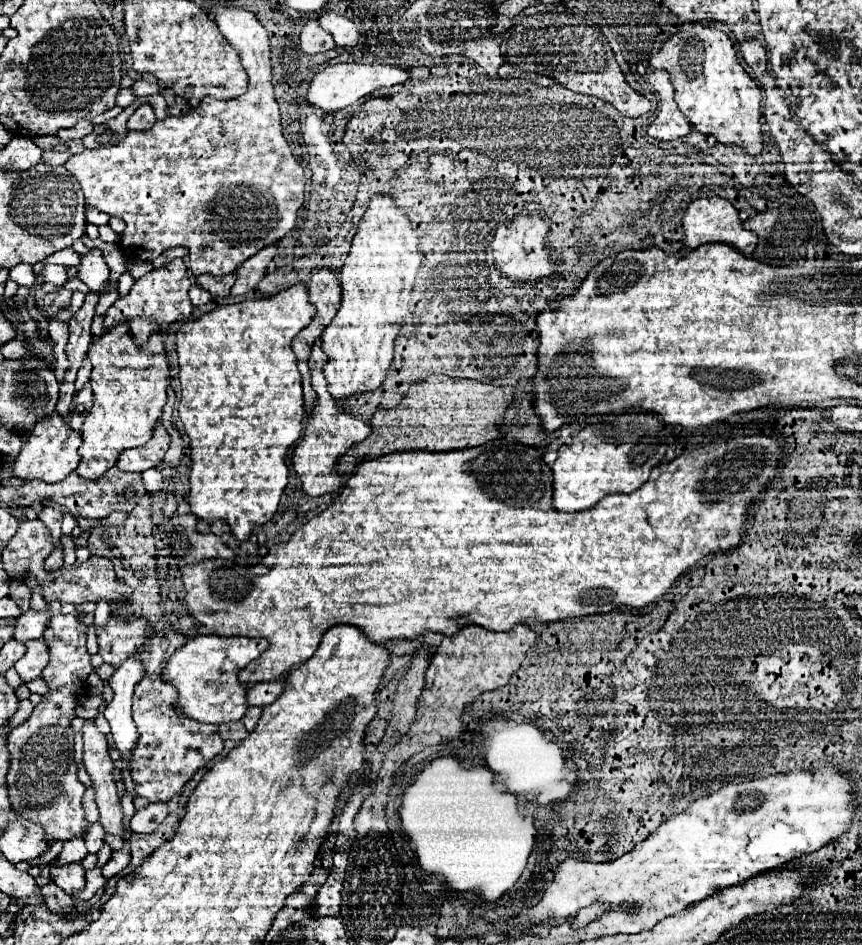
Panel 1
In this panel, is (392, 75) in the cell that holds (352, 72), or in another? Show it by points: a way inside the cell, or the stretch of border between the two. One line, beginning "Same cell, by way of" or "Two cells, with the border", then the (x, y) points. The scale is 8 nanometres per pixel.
Same cell, by way of (372, 74)

